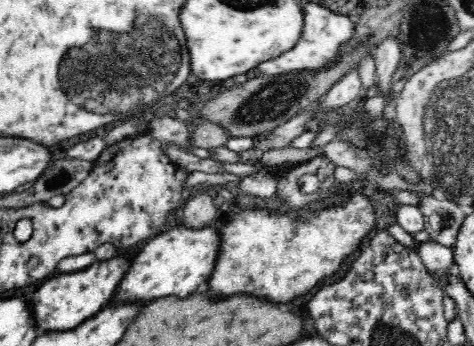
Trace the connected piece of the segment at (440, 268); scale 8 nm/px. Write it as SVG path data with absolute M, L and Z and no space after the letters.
M425 241L420 242L417 252L427 270L438 280L445 280L445 276L454 272L453 245L448 247L437 242Z

